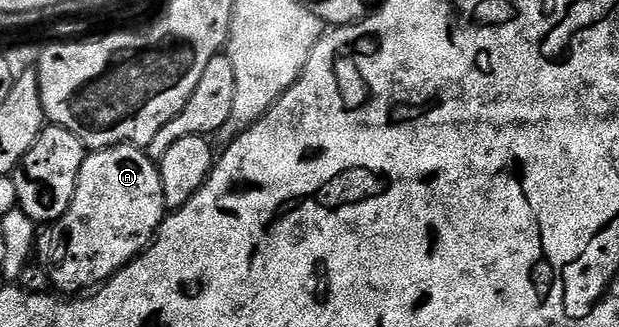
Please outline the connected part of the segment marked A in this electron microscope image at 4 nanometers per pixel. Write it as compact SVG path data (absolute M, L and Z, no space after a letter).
M118 143L115 147L90 150L83 161L83 169L79 169L75 197L67 213L55 224L57 244L53 247L52 286L61 293L85 293L100 287L153 242L166 214L161 168L142 148Z

